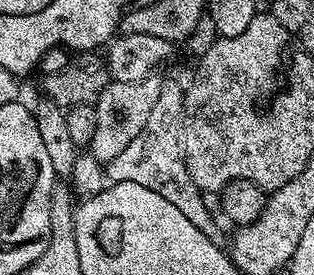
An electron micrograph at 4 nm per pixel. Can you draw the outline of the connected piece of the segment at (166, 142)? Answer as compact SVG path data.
M165 81L158 92L158 101L150 111L150 120L146 120L146 128L126 144L126 152L106 163L106 178L109 183L142 184L142 188L150 188L150 192L158 192L162 200L170 200L194 228L198 228L207 238L215 239L217 219L206 212L206 204L202 204L202 192L190 180L190 172L186 172L186 164L180 153L180 127L184 120L185 87L176 82Z

